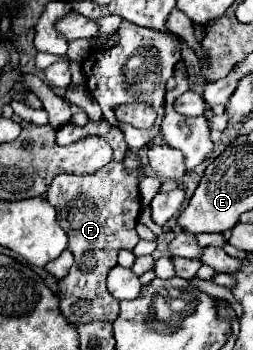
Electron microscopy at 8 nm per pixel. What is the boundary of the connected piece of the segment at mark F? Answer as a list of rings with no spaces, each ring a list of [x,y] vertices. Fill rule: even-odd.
[[[88,121],[86,127],[78,127],[74,123],[66,123],[56,131],[58,145],[70,145],[86,135],[98,135],[110,143],[114,149],[114,157],[100,171],[90,175],[72,175],[58,173],[46,193],[48,203],[58,213],[58,223],[68,235],[68,251],[74,255],[74,265],[70,273],[58,283],[60,311],[62,315],[74,323],[90,323],[90,321],[114,321],[120,311],[120,303],[106,289],[106,275],[116,265],[116,257],[120,249],[134,249],[140,241],[136,233],[136,221],[142,209],[140,203],[140,177],[130,175],[124,167],[124,157],[130,151],[124,133],[108,121]]]

